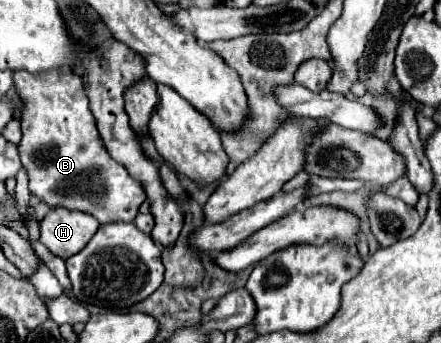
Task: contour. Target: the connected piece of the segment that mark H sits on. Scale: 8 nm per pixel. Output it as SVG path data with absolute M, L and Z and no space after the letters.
M65 207L49 209L41 219L41 243L57 257L67 259L79 253L99 229L95 217L89 213L69 211Z

